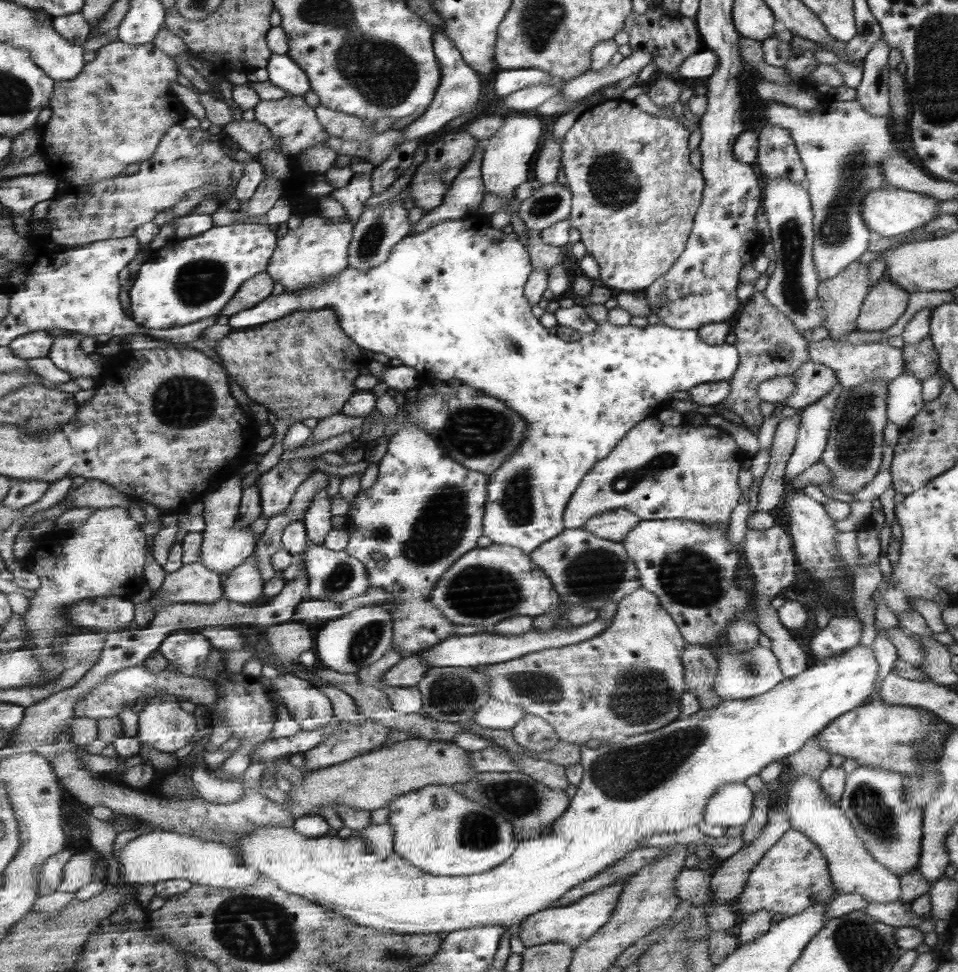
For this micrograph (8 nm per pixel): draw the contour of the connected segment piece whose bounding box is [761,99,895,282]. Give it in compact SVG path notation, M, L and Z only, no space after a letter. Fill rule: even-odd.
M853 99L832 100L829 104L820 100L809 110L797 110L773 100L768 101L761 116L764 125L783 127L794 139L806 173L799 185L807 192L812 209L813 267L818 282L833 278L868 248L870 228L863 223L863 198L871 190L885 188L882 160L895 153L889 115L871 116Z

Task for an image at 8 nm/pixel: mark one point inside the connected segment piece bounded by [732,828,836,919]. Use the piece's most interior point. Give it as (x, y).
(793, 874)

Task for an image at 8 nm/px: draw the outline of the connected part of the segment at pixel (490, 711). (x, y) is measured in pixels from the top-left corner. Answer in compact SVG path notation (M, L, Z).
M493 701L485 704L473 718L477 725L491 730L511 730L526 713L519 706Z

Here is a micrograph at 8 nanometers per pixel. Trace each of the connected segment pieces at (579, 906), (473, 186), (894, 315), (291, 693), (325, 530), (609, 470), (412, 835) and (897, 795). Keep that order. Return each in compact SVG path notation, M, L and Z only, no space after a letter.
M628 878L618 880L609 886L604 886L600 890L582 896L577 902L567 906L554 905L543 909L539 913L523 918L518 924L518 937L523 943L523 947L531 948L547 944L547 942L561 942L565 946L574 950L579 944L589 940L607 920L610 918L611 909L617 905L618 898L621 896L622 888Z
M479 141L474 157L466 164L458 178L455 178L451 191L446 195L444 204L438 209L427 212L416 227L411 230L411 235L423 233L443 222L449 220L464 219L470 215L477 214L479 205L485 198L485 180L482 175L482 166L486 148Z
M881 278L869 289L861 306L855 330L879 332L887 330L908 306L908 294L891 280Z
M289 673L275 680L260 676L259 682L277 690L276 695L282 699L290 717L301 730L319 730L336 719L332 701L307 680Z
M324 490L315 497L314 503L307 511L304 518L308 537L314 544L323 545L327 540L329 533L334 529L331 520L333 520L332 501L329 501L329 494Z
M657 416L645 417L582 478L566 504L563 526L581 529L597 514L625 509L643 521L683 519L725 527L729 513L740 502L739 468L741 460L748 458L722 429L719 434L707 434L695 430L684 417L677 426L665 425Z
M429 785L417 792L395 798L389 806L388 823L394 828L394 852L407 862L429 874L443 876L469 876L493 870L511 856L518 846L513 827L504 815L497 815L491 808L459 794L454 785Z
M857 765L846 774L838 804L875 862L897 876L909 873L921 857L922 810L907 803L905 784L905 777L900 772Z

